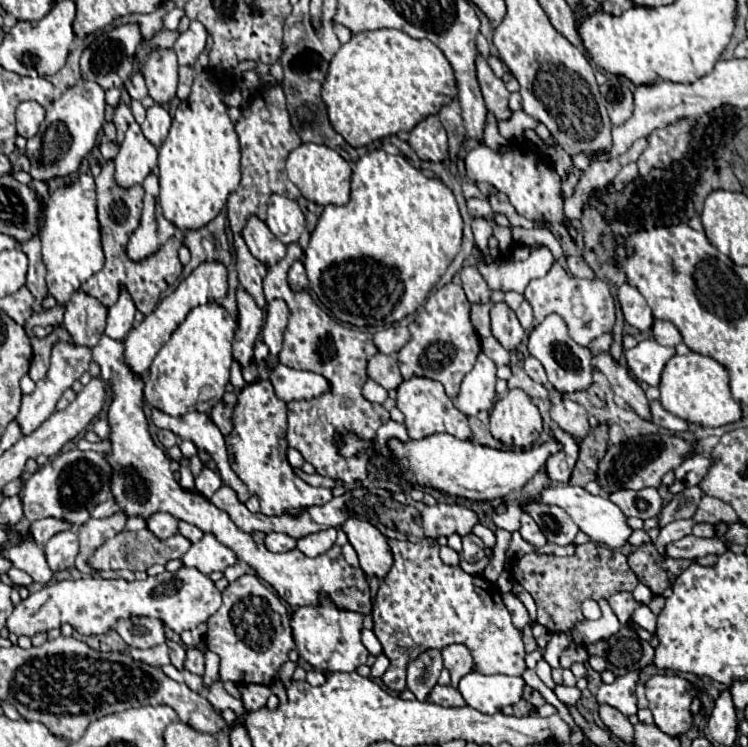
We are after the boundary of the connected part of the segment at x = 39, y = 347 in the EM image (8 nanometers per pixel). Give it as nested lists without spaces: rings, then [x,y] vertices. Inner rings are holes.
[[[62,326],[56,328],[56,330],[54,330],[48,338],[44,338],[44,340],[40,340],[40,338],[36,338],[36,336],[30,336],[34,356],[32,356],[32,364],[30,364],[28,376],[34,378],[34,382],[38,382],[40,378],[46,376],[46,370],[48,370],[48,364],[50,364],[50,346],[52,346],[58,338],[70,342],[70,334],[68,334]]]

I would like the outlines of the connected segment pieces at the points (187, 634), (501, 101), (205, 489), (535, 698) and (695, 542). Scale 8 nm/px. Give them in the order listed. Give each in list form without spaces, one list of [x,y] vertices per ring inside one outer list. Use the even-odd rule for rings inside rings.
[[[202,623],[197,628],[184,631],[180,634],[180,638],[185,645],[198,645],[204,640],[207,633],[207,624]]]
[[[478,56],[476,72],[478,72],[478,82],[480,82],[480,88],[482,88],[488,112],[494,114],[496,120],[508,120],[512,116],[512,112],[508,108],[510,92],[506,90],[504,82],[494,76],[494,72],[490,70],[488,62],[482,56]]]
[[[204,466],[200,476],[196,476],[196,490],[204,498],[210,498],[214,494],[214,490],[218,490],[218,486],[222,486],[222,478],[216,474],[216,470]]]
[[[528,684],[524,686],[524,692],[522,692],[522,694],[524,694],[524,698],[526,698],[528,702],[532,702],[536,708],[540,708],[540,706],[546,704],[546,700],[542,698],[542,694],[540,694],[538,690],[534,690],[534,688],[530,688]]]
[[[688,534],[676,542],[672,542],[670,546],[666,546],[666,554],[670,558],[688,558],[688,560],[694,560],[694,558],[702,558],[702,556],[708,556],[708,554],[724,554],[728,550],[728,542],[714,536],[714,538],[696,538],[694,534]]]

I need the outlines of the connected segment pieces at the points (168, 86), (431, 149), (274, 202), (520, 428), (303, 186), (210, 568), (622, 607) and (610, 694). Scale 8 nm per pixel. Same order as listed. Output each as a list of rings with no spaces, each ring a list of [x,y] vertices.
[[[154,48],[148,52],[142,64],[142,74],[148,86],[148,94],[156,104],[168,104],[176,96],[178,62],[174,50]]]
[[[428,116],[410,132],[408,144],[418,154],[420,160],[444,162],[448,158],[448,140],[446,130],[440,124],[438,116]]]
[[[280,194],[270,196],[266,224],[272,230],[272,234],[284,244],[298,242],[298,238],[306,230],[306,220],[298,202]]]
[[[510,390],[490,412],[490,432],[508,448],[532,448],[542,432],[542,418],[522,390]]]
[[[300,144],[296,150],[290,152],[286,162],[288,178],[292,184],[298,186],[302,196],[310,202],[320,206],[328,204],[346,204],[350,200],[350,164],[332,148],[324,144]]]
[[[206,534],[200,542],[190,546],[190,550],[182,556],[182,564],[198,568],[202,574],[212,574],[236,564],[236,554],[222,546],[212,534]]]
[[[618,592],[618,594],[614,594],[614,596],[608,600],[608,604],[610,604],[610,608],[614,610],[614,614],[618,616],[618,620],[620,620],[622,624],[626,624],[626,622],[630,620],[632,612],[640,606],[640,602],[634,600],[632,592]]]
[[[632,670],[624,676],[618,676],[612,684],[602,684],[598,694],[596,694],[598,704],[614,706],[626,716],[636,714],[636,694],[634,694],[634,690],[636,690],[639,676],[638,670]]]

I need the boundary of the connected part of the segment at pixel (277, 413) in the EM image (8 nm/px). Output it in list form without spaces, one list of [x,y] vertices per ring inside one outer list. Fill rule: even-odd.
[[[258,378],[238,392],[238,402],[232,412],[234,428],[228,436],[224,436],[230,466],[236,476],[248,486],[250,494],[258,498],[262,514],[282,514],[286,510],[302,510],[302,506],[320,506],[330,502],[332,498],[332,492],[328,488],[314,488],[306,484],[288,464],[286,414],[286,402],[276,396],[272,382]]]

